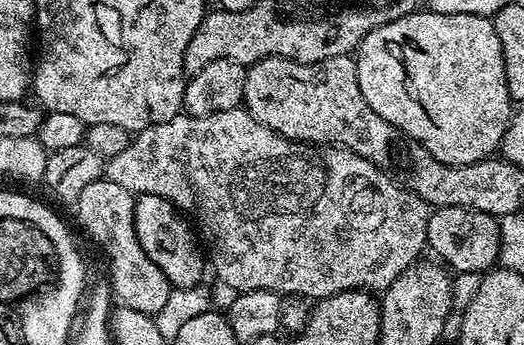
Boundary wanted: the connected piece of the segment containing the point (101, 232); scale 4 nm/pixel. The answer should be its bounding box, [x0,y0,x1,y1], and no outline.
[74,178,173,318]

